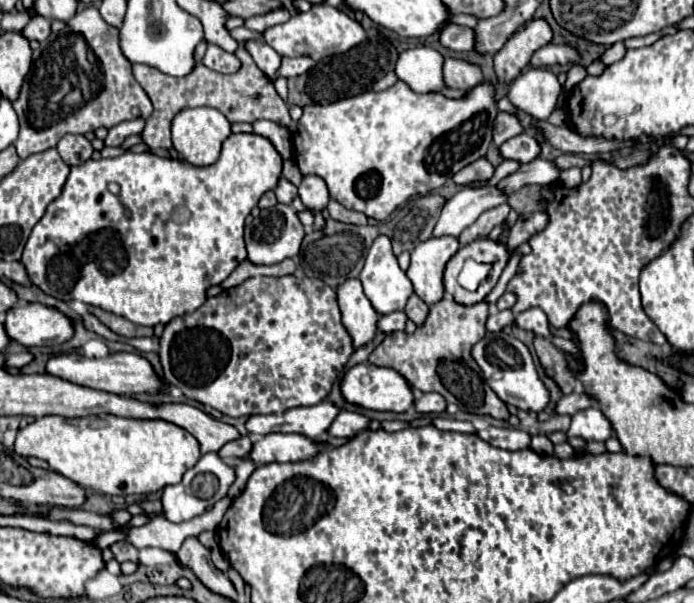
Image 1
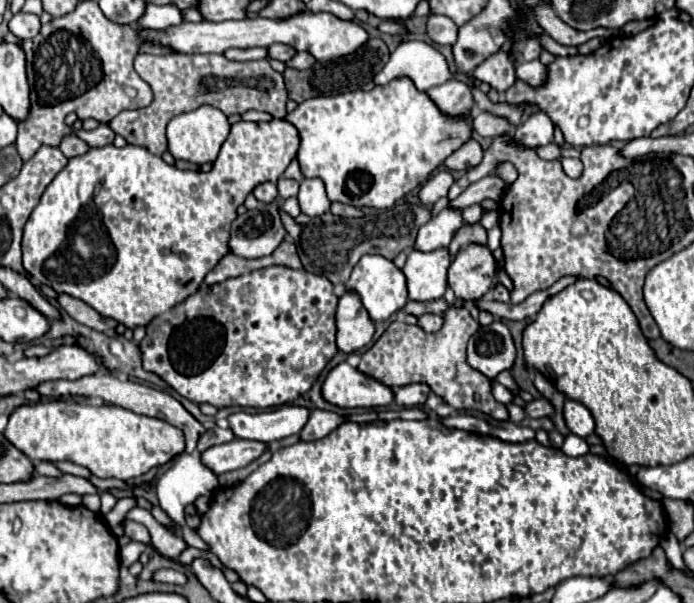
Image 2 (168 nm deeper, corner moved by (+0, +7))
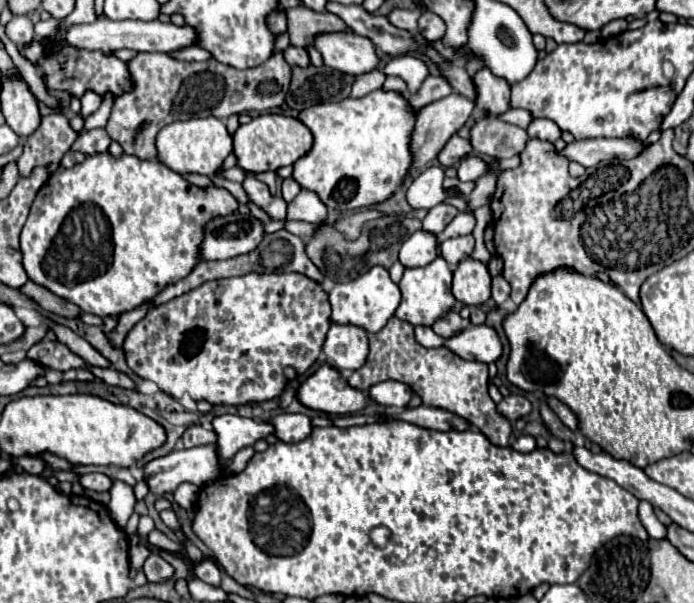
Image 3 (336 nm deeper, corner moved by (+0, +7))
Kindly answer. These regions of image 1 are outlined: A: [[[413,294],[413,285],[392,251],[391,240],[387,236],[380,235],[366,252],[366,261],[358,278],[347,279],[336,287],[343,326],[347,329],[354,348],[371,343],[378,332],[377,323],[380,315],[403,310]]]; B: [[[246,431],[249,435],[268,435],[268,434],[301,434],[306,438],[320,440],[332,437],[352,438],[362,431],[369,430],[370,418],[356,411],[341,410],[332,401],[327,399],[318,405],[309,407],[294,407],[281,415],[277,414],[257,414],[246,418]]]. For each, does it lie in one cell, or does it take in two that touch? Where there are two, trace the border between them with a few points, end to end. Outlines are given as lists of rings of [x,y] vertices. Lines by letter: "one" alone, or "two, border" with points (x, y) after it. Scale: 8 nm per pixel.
A: two, border (357, 278), (360, 280), (365, 297), (380, 314)
B: two, border (342, 410), (332, 420), (327, 432), (329, 435)

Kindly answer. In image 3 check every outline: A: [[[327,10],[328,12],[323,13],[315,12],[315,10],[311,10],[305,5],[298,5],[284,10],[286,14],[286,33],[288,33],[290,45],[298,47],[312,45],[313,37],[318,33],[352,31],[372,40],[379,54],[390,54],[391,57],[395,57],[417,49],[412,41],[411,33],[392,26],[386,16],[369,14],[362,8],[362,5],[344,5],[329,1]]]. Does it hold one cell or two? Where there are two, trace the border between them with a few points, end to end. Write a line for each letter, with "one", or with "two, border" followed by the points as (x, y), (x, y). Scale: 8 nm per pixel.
A: two, border (328, 11), (330, 10), (334, 13), (350, 30)

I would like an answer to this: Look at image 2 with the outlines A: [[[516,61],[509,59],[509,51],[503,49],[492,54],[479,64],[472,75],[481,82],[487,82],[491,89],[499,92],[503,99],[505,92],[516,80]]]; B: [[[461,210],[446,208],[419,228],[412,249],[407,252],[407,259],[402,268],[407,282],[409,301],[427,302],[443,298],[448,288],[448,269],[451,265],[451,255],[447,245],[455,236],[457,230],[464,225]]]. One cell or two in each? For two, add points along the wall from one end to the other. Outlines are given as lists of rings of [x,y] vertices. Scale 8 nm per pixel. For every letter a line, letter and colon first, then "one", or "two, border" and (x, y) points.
A: one
B: two, border (446, 248), (438, 247), (430, 251), (412, 249)

